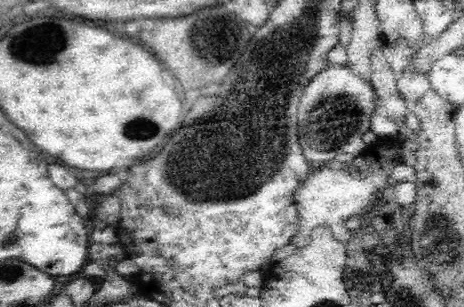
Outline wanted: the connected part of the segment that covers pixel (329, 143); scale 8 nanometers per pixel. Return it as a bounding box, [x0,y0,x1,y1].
[297,64,375,165]

